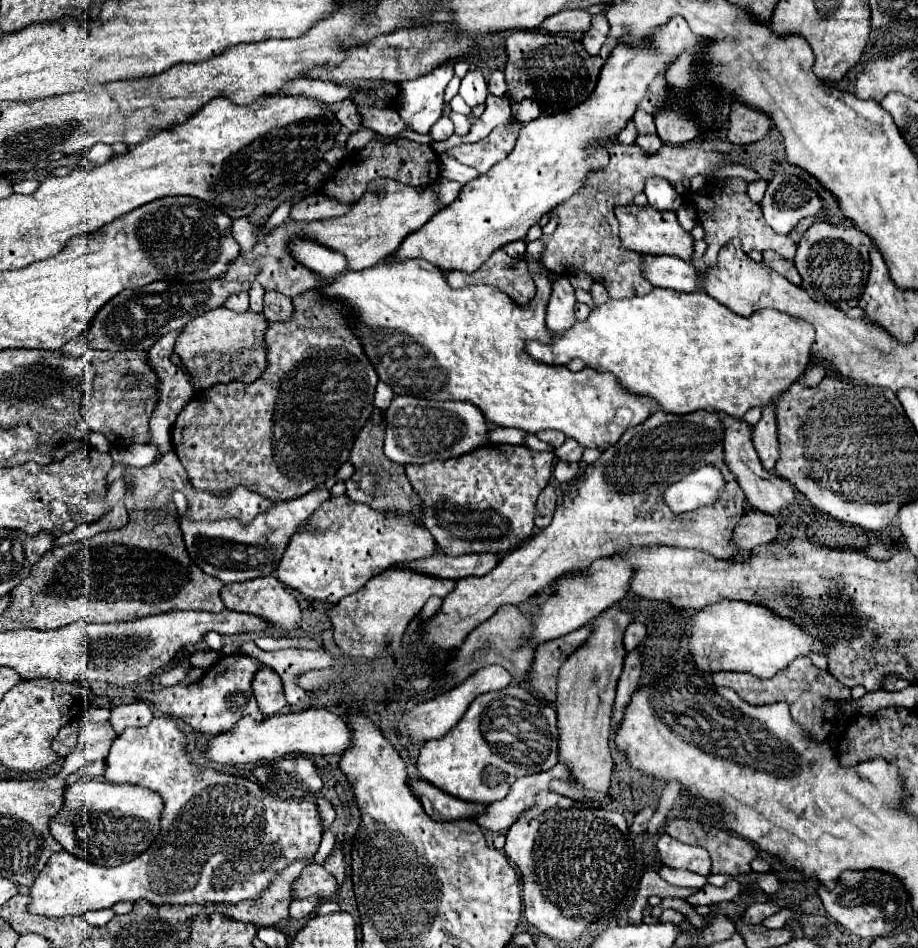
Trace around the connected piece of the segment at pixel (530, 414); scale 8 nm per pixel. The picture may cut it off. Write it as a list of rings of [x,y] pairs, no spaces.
[[[308,237],[290,239],[288,251],[302,267],[310,269],[320,279],[332,279],[332,283],[318,287],[316,291],[320,291],[324,299],[346,305],[344,309],[348,311],[354,335],[362,343],[362,349],[372,361],[380,381],[390,385],[396,395],[414,395],[434,401],[470,401],[482,409],[490,423],[500,427],[516,427],[530,433],[556,429],[564,431],[580,445],[594,449],[614,445],[624,429],[646,421],[652,413],[652,407],[656,405],[652,399],[624,393],[624,389],[616,385],[616,377],[610,373],[600,373],[590,367],[572,373],[568,367],[544,365],[528,357],[524,351],[526,339],[550,341],[552,337],[544,323],[552,281],[548,279],[548,271],[536,259],[532,261],[526,258],[529,273],[538,289],[536,297],[528,305],[516,305],[506,293],[496,291],[490,285],[468,285],[462,289],[452,289],[444,271],[424,259],[406,259],[352,271],[348,269],[346,257],[342,253]]]

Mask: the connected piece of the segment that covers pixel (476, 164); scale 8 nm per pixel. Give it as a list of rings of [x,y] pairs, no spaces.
[[[510,121],[510,125],[496,127],[492,133],[477,143],[462,143],[446,151],[446,155],[456,161],[474,167],[478,173],[486,173],[498,161],[510,155],[510,147],[514,147],[516,133],[522,127],[520,121]]]

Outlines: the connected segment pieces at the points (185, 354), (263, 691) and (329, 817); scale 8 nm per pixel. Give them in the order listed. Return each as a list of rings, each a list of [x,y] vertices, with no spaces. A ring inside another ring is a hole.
[[[218,307],[218,309],[212,309],[200,317],[192,319],[182,329],[180,341],[176,341],[174,351],[180,355],[186,371],[190,373],[196,391],[204,391],[204,389],[210,389],[218,383],[230,383],[230,381],[240,381],[244,385],[250,385],[256,379],[260,379],[268,367],[268,345],[264,341],[266,329],[268,329],[268,319],[264,317],[264,313],[254,313],[254,311],[236,313],[230,309]]]
[[[262,667],[254,677],[252,691],[254,691],[254,697],[256,697],[258,707],[264,713],[264,717],[278,715],[278,713],[282,713],[286,709],[286,697],[284,697],[284,689],[282,689],[282,679],[274,669]]]
[[[318,795],[318,797],[316,797],[316,807],[318,807],[318,813],[320,813],[320,817],[322,817],[322,823],[324,823],[324,827],[332,825],[332,821],[334,821],[334,817],[336,817],[332,803],[330,803],[326,797]]]

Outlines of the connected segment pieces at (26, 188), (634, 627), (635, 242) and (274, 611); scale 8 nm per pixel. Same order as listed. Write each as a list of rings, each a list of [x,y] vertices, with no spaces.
[[[22,180],[18,183],[13,184],[13,189],[15,193],[19,194],[32,194],[40,183],[36,180]]]
[[[634,621],[628,625],[626,633],[624,633],[624,647],[626,651],[632,651],[638,647],[638,643],[644,639],[646,635],[646,627],[640,623],[640,621]]]
[[[616,207],[616,219],[620,223],[620,241],[624,249],[644,255],[662,255],[664,251],[694,251],[694,237],[682,229],[676,213],[656,213],[652,207]]]
[[[266,575],[266,577],[256,577],[256,579],[250,579],[250,581],[242,581],[242,583],[224,585],[222,587],[222,601],[224,601],[226,609],[244,611],[244,613],[256,613],[256,615],[268,617],[268,621],[272,621],[276,625],[276,629],[292,631],[300,623],[298,601],[288,593],[288,589],[274,575]]]

